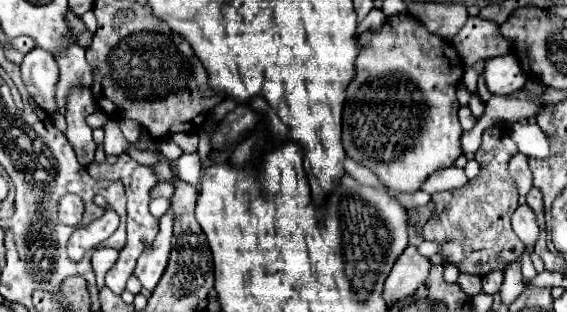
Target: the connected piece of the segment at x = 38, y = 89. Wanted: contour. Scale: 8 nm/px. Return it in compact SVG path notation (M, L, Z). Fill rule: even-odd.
M41 48L31 50L21 62L21 78L35 104L47 114L55 114L55 86L59 82L59 68L55 58Z

